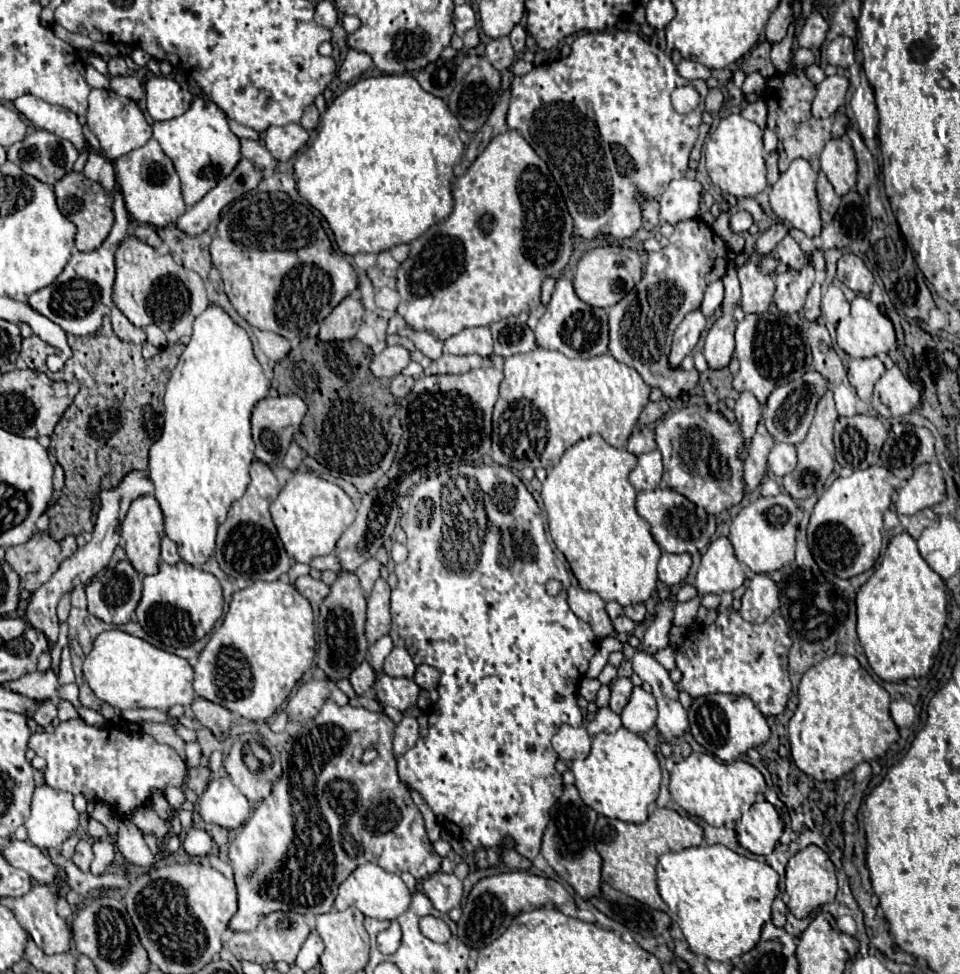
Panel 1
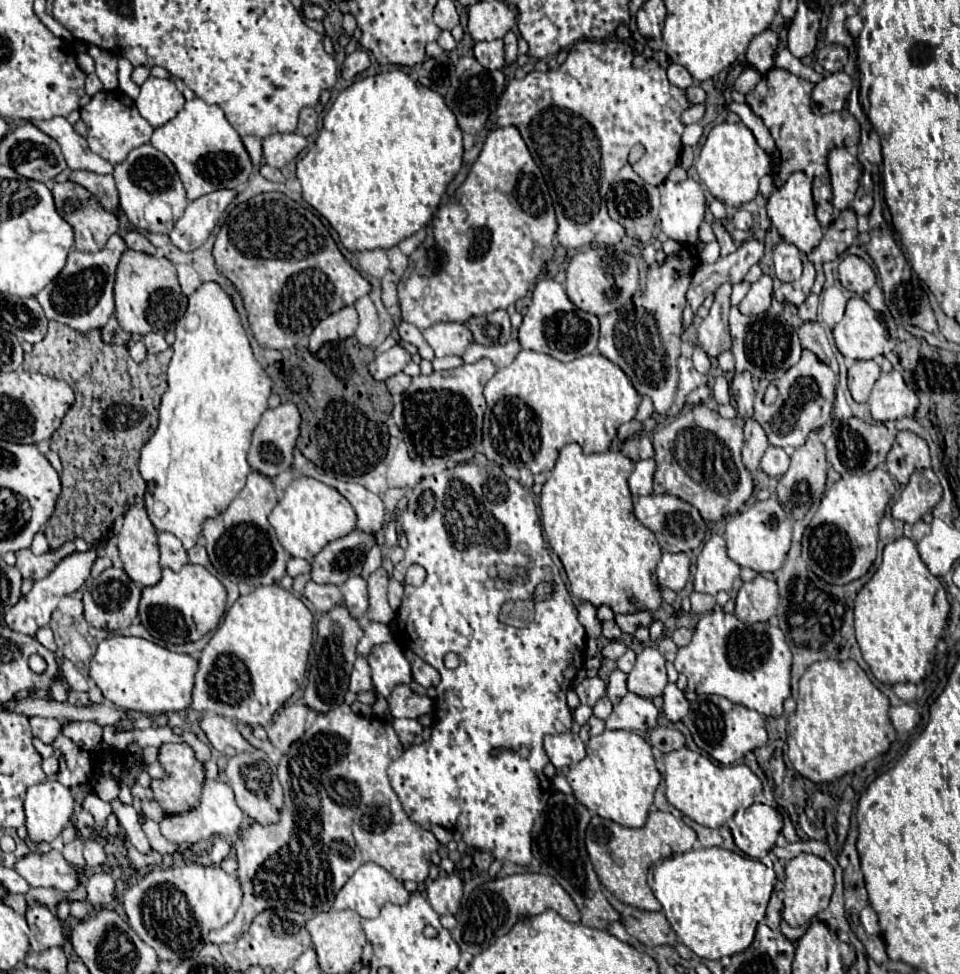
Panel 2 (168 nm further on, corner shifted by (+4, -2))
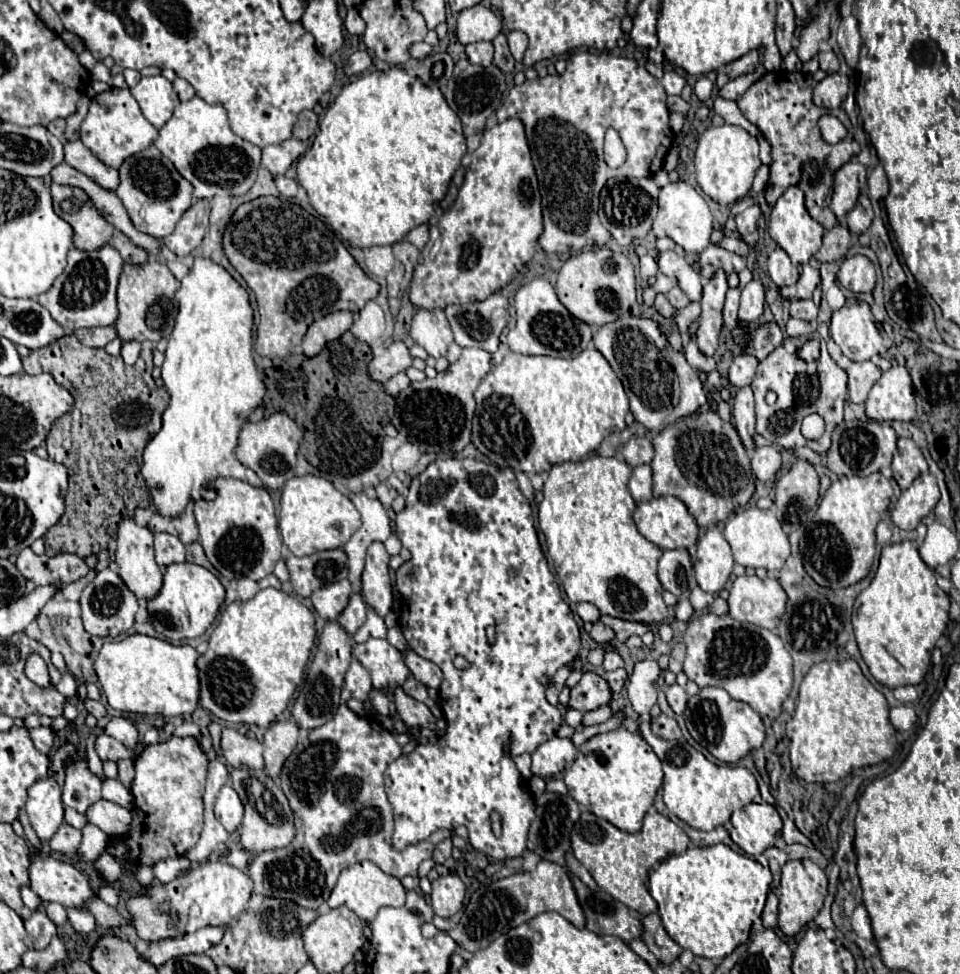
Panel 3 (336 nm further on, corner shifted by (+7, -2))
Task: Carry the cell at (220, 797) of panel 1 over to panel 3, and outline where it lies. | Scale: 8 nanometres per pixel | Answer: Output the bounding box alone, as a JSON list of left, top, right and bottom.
[215,785,243,833]

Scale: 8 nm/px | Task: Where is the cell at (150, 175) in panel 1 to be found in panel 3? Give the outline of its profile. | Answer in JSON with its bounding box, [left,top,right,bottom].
[115,145,193,239]

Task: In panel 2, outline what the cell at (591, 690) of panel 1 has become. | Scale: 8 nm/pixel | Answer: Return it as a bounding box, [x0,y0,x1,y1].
[576,677,606,707]

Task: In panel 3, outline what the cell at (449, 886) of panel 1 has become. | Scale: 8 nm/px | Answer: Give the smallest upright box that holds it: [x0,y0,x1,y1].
[429,875,465,917]

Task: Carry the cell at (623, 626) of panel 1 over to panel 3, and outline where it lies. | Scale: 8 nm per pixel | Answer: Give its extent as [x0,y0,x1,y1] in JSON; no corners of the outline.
[589,621,615,645]

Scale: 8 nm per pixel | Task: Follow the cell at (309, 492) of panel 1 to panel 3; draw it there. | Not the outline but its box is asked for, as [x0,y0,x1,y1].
[279,475,361,557]

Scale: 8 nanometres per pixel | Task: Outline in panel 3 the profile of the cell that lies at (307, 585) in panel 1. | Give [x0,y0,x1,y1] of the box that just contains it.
[311,579,351,621]

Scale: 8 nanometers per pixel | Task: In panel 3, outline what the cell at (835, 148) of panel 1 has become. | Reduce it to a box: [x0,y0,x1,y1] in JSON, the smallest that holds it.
[831,157,866,223]

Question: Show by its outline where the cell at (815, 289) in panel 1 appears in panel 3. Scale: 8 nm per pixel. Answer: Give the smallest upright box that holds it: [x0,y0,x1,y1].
[791,299,817,323]

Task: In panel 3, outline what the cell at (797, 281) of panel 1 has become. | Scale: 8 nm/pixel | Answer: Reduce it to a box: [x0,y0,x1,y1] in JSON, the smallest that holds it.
[782,263,821,299]

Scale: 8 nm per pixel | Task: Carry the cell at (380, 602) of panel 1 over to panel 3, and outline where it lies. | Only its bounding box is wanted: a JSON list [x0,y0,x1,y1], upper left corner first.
[361,543,392,617]

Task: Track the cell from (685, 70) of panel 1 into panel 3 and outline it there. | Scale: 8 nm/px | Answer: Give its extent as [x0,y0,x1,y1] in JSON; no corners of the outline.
[661,69,687,95]

